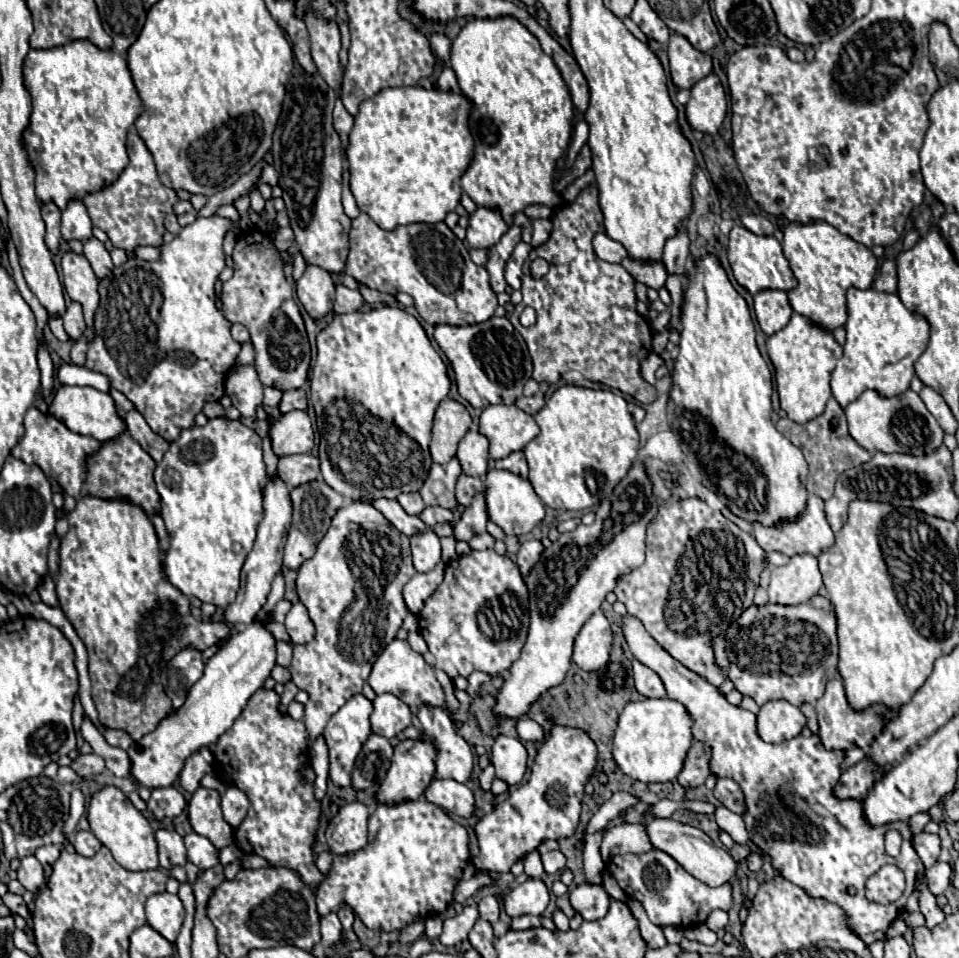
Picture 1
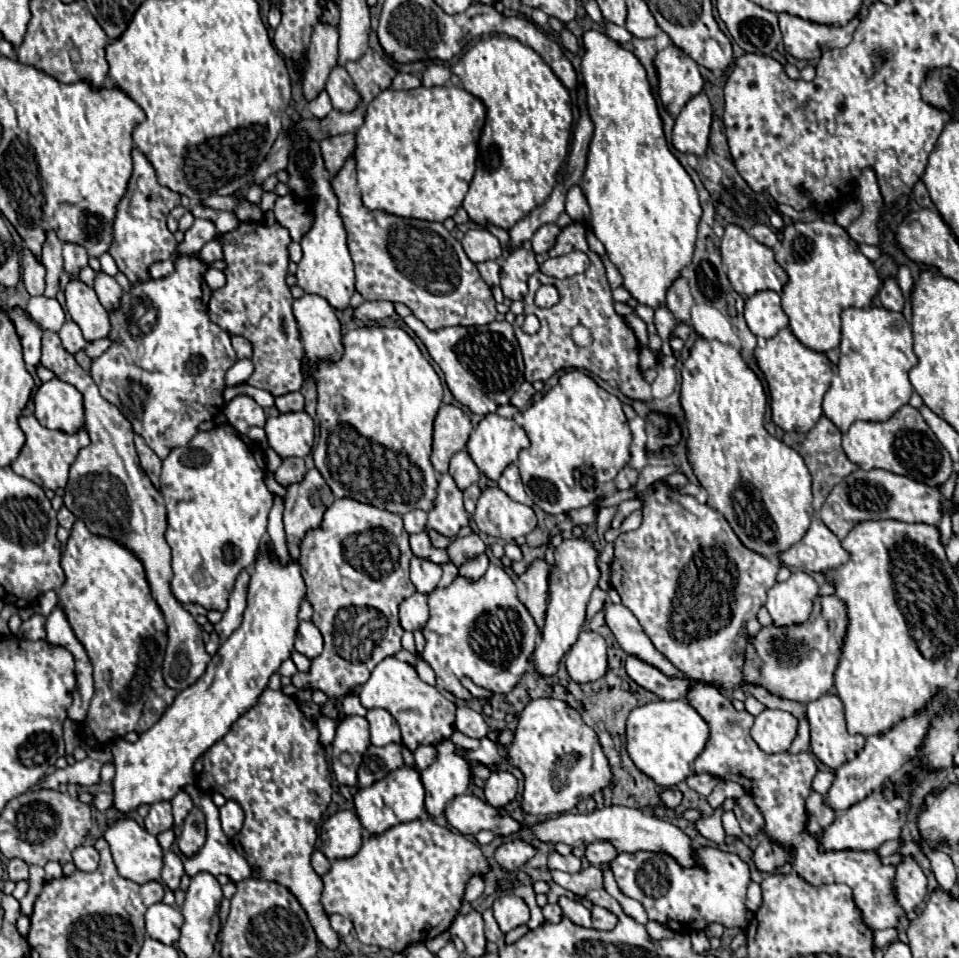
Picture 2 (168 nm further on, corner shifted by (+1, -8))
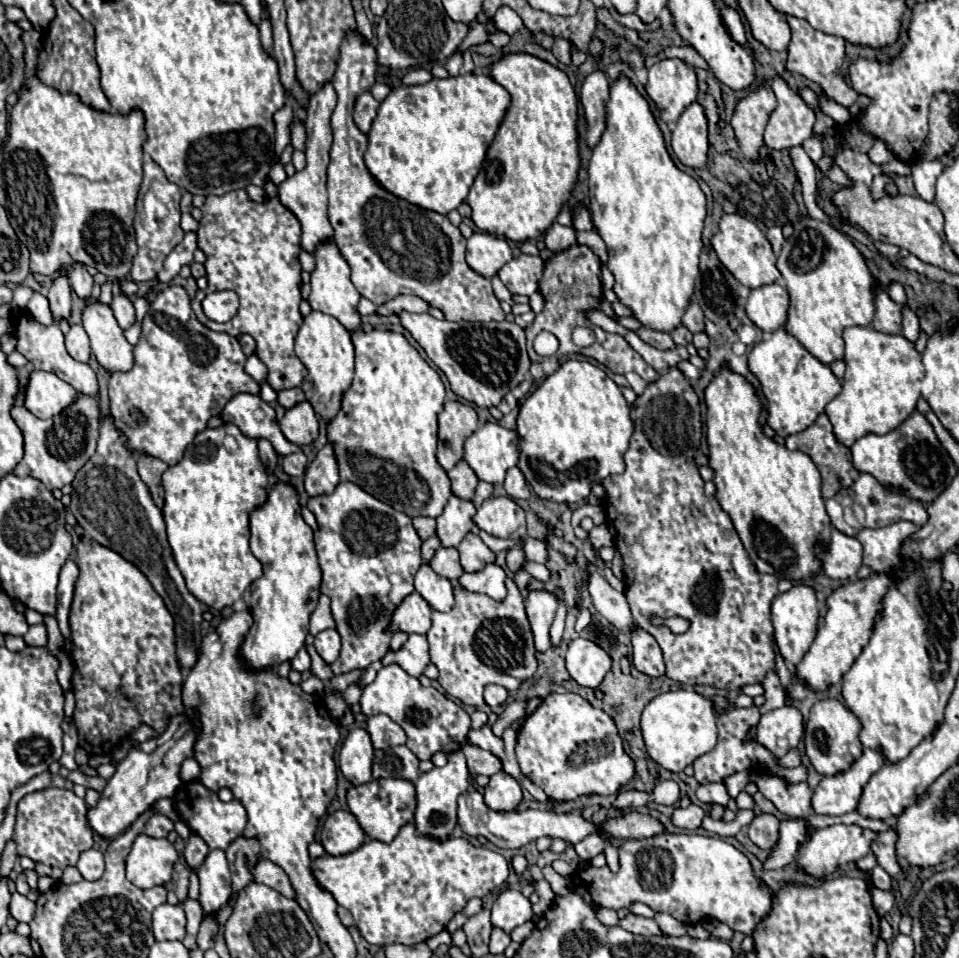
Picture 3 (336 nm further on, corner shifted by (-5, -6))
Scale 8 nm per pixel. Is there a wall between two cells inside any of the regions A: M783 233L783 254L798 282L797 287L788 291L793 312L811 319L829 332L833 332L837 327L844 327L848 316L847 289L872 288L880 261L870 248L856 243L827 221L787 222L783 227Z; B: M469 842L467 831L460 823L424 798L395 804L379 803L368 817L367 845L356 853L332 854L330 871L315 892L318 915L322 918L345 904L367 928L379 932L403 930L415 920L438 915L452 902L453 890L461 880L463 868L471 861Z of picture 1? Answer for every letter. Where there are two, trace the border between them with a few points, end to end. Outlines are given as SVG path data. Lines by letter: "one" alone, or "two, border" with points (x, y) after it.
A: one
B: one

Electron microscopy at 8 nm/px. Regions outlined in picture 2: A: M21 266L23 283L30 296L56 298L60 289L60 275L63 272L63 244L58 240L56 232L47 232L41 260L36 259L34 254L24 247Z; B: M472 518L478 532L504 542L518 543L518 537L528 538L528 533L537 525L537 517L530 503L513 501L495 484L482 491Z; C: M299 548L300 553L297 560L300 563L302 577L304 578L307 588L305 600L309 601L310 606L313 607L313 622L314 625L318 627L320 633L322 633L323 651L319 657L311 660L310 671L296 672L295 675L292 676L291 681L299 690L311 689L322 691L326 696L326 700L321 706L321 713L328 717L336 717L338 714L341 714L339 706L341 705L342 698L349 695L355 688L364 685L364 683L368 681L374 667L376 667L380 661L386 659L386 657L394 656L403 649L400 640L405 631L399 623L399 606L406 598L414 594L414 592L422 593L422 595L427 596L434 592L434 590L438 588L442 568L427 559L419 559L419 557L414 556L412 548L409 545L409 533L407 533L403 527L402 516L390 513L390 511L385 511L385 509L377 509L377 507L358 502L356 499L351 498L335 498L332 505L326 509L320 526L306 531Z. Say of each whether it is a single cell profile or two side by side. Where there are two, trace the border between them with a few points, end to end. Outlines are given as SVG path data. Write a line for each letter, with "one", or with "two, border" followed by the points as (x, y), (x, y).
A: two, border (41, 260), (41, 264), (45, 269), (44, 295)
B: one
C: two, border (415, 556), (409, 562), (408, 576), (416, 591)

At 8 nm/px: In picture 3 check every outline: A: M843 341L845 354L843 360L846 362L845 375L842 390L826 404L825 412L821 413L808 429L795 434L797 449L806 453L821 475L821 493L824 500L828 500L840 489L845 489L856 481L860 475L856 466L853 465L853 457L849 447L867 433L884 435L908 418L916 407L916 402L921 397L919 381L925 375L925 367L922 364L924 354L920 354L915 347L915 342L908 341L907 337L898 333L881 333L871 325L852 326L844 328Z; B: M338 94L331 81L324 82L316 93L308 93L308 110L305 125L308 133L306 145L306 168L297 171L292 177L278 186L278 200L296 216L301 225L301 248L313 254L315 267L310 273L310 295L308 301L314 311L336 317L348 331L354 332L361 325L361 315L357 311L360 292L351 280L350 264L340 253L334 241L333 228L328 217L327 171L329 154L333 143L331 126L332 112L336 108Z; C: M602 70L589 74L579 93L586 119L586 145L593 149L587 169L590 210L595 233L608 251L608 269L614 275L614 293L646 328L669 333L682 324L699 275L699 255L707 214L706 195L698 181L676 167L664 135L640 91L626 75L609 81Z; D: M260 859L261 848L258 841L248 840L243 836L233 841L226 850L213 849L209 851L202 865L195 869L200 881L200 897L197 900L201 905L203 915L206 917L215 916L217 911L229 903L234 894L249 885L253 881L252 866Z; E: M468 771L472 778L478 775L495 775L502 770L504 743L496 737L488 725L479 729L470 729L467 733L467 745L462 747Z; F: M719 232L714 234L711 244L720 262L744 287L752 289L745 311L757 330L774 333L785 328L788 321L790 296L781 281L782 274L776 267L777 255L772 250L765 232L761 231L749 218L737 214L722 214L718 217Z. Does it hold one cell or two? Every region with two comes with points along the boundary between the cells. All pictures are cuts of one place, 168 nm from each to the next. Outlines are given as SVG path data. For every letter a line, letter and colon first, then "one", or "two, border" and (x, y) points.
A: two, border (825, 412), (831, 424), (833, 434), (848, 447)
B: two, border (332, 238), (322, 238), (315, 245), (313, 253)
C: two, border (609, 81), (608, 97), (604, 102), (604, 129), (599, 141), (593, 148)
D: two, border (225, 850), (224, 854), (230, 874), (231, 889), (234, 893)
E: two, border (467, 744), (475, 744), (489, 750), (500, 760)
F: two, border (779, 282), (764, 284), (752, 290)

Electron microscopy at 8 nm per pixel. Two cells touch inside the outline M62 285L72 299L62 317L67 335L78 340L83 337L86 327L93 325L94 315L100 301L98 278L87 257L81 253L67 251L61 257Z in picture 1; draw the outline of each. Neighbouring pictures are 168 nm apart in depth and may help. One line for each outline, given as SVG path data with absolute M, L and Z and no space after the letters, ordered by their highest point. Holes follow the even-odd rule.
M67 251L61 257L62 285L72 301L83 308L86 325L91 328L100 301L98 278L87 257L81 253Z
M72 301L68 307L66 306L62 323L67 335L69 335L71 339L78 340L83 337L83 332L88 326L86 325L83 308L80 306L80 303Z

